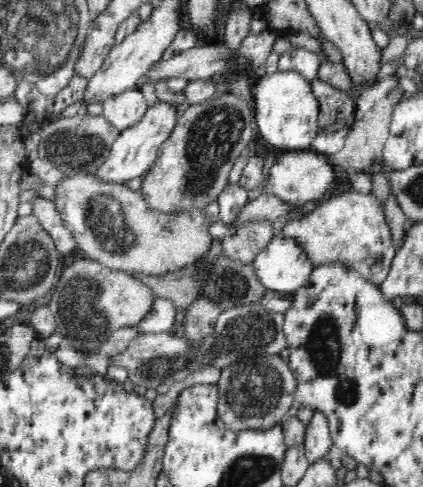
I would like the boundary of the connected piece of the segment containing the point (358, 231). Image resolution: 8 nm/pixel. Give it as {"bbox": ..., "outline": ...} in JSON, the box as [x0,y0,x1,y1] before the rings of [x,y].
{"bbox":[277,188,397,287],"outline":[[[351,188],[323,201],[303,218],[293,222],[282,221],[277,225],[277,232],[283,233],[283,236],[295,237],[306,251],[313,267],[327,261],[340,260],[378,287],[386,280],[397,251],[386,222],[384,207],[378,197],[372,192],[362,195]]]}

